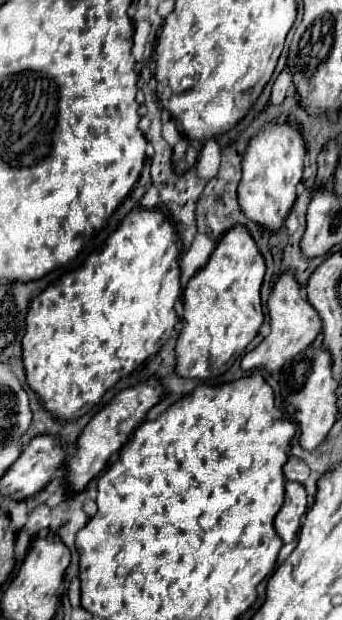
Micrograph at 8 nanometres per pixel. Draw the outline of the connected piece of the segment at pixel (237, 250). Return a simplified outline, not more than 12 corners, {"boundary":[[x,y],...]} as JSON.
{"boundary":[[246,226],[184,288],[176,374],[220,376],[264,322]]}

